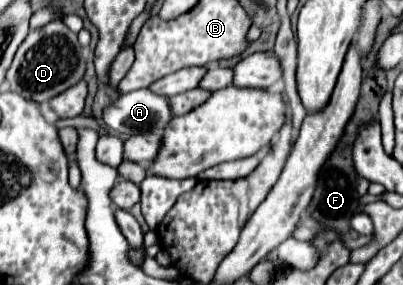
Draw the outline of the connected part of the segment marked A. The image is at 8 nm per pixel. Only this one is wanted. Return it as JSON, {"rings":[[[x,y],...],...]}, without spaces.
{"rings":[[[148,88],[134,90],[134,92],[128,92],[128,94],[120,94],[116,102],[112,102],[110,106],[106,106],[102,110],[104,126],[110,132],[118,132],[118,134],[126,134],[126,136],[154,134],[154,130],[164,130],[166,124],[170,122],[170,118],[172,118],[172,114],[170,114],[166,98],[158,96],[158,94],[152,94]]]}

